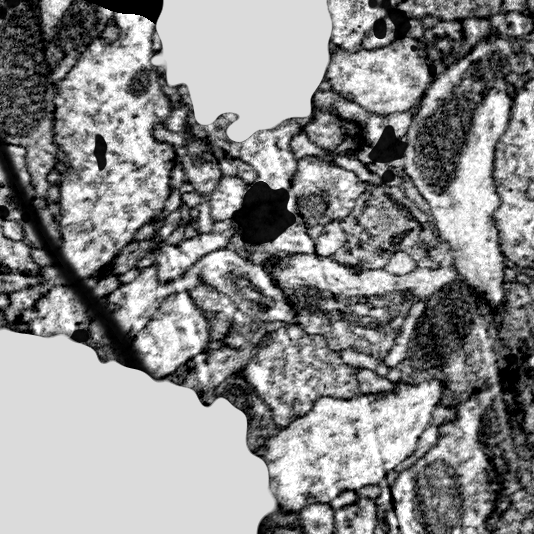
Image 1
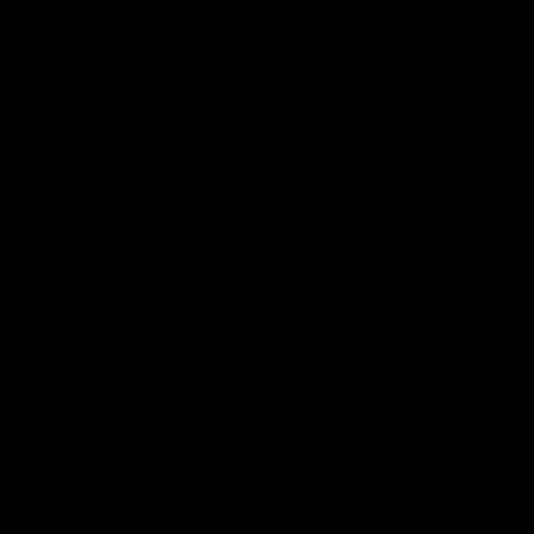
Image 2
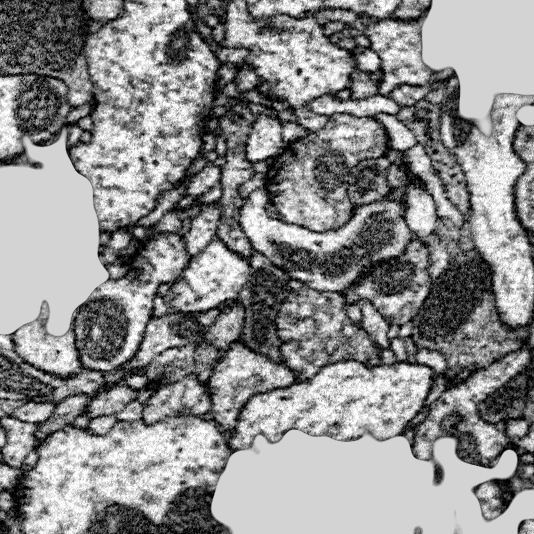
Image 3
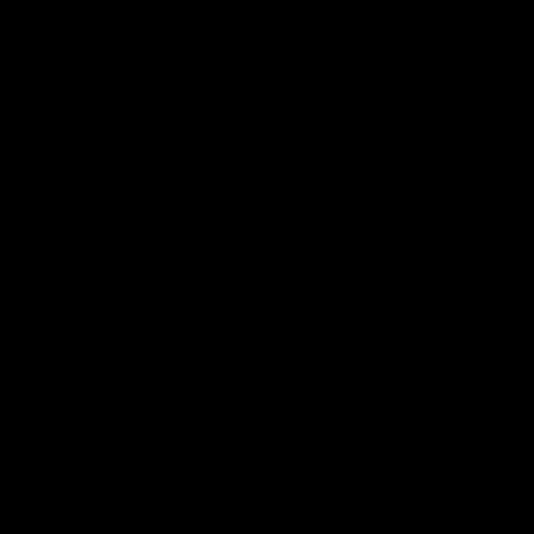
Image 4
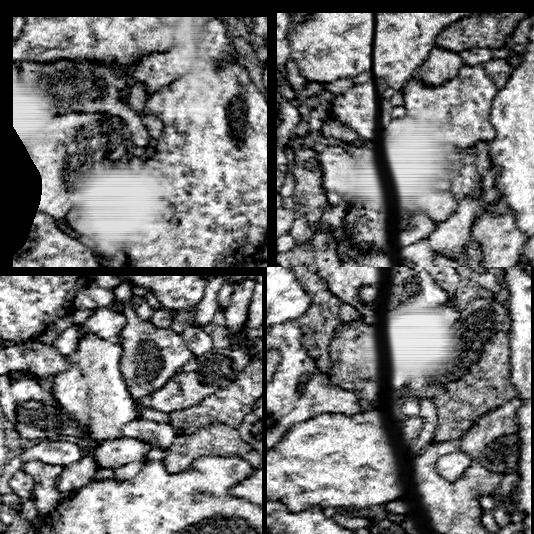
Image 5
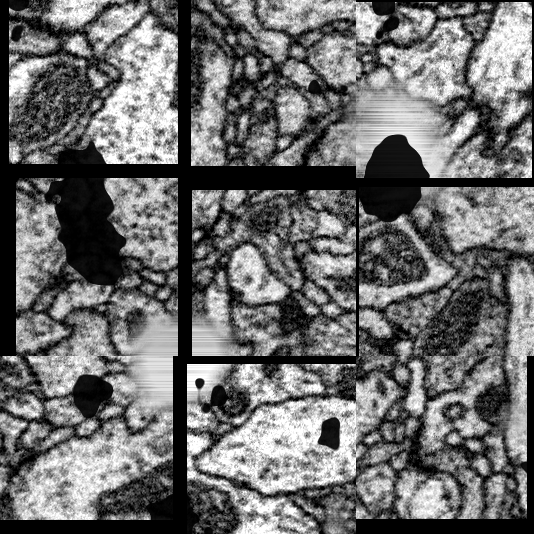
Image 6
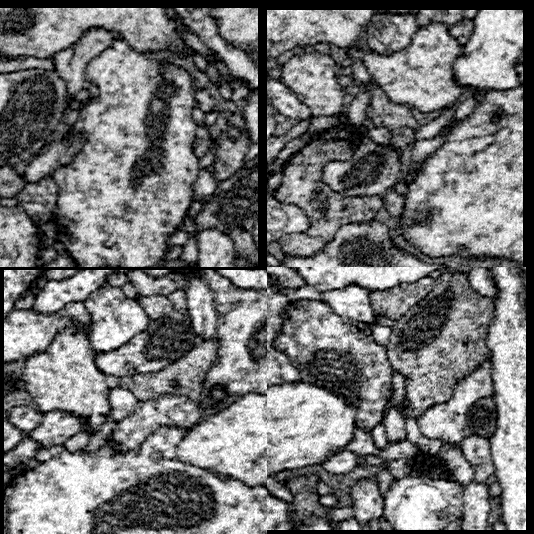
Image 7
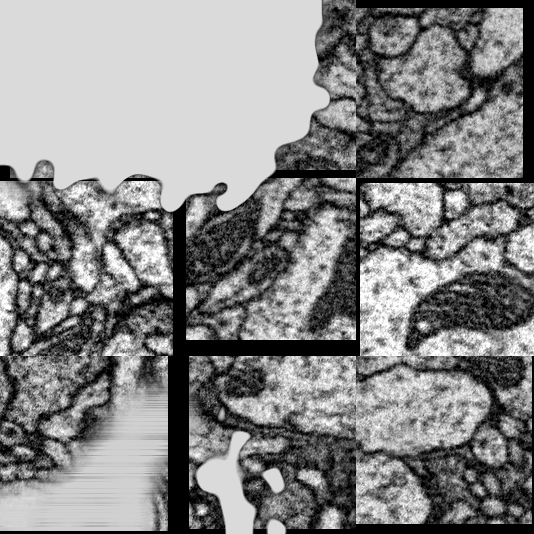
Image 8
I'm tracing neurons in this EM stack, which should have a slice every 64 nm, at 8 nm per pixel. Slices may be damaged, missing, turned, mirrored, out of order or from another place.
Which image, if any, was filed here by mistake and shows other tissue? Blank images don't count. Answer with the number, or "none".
none

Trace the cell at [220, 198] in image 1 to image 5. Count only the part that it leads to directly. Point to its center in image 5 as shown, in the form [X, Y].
[340, 169]

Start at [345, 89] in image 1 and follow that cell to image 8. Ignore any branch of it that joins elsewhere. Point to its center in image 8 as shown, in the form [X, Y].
[429, 78]

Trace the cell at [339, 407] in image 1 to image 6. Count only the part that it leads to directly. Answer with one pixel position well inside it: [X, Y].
[313, 443]

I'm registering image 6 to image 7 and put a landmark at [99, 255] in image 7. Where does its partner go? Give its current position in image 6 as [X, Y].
[132, 252]

